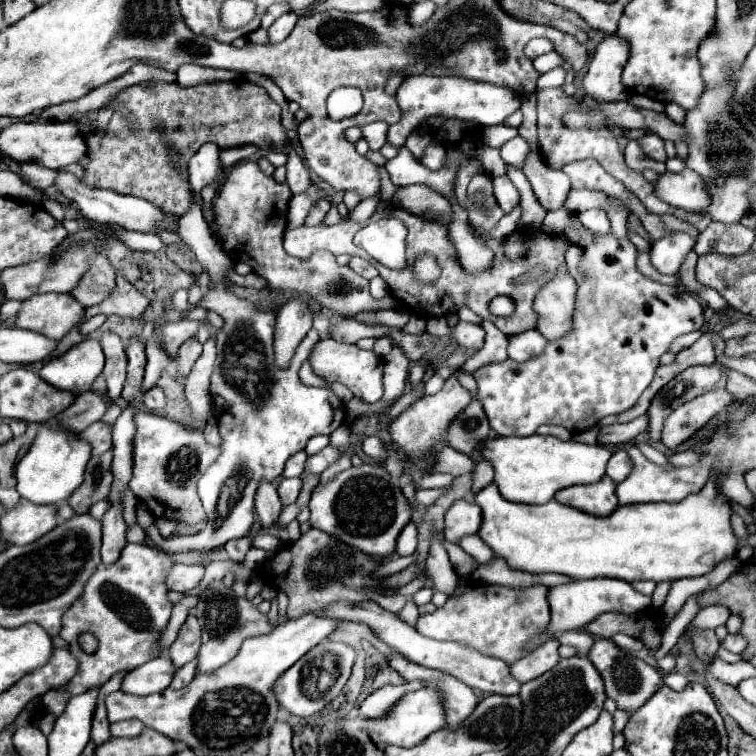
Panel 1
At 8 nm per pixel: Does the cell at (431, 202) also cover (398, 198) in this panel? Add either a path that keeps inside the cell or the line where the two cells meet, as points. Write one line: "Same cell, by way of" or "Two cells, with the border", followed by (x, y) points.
Same cell, by way of (415, 202)

